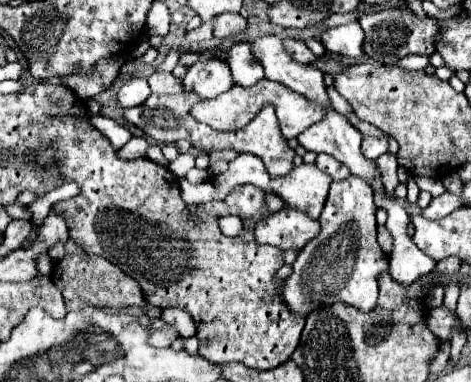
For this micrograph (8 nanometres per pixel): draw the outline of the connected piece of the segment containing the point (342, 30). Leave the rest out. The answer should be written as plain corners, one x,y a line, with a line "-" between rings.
350,22
346,26
336,26
336,28
324,30
320,42
332,54
358,58
358,56
362,56
364,32
362,32
362,28
360,28
358,22

